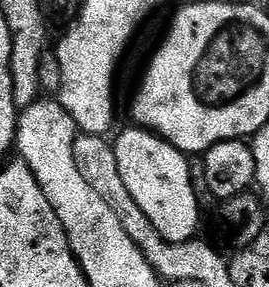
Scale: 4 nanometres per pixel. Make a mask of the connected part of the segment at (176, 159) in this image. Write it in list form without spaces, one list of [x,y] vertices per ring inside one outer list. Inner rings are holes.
[[[137,125],[131,126],[131,131],[126,131],[118,140],[113,140],[112,146],[116,153],[116,165],[120,165],[120,177],[124,177],[124,185],[136,205],[140,205],[144,217],[152,221],[156,233],[164,237],[170,243],[183,243],[195,238],[198,231],[198,195],[194,192],[194,179],[190,176],[191,160],[177,151],[168,141],[154,134],[153,131],[145,130]]]

